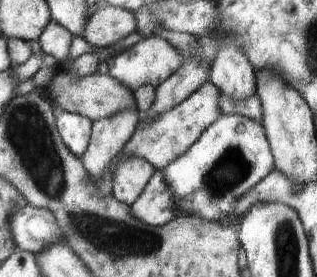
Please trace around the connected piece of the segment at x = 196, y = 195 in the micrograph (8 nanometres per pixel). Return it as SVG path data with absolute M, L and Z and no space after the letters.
M222 114L202 133L201 139L187 153L161 171L176 197L176 202L184 211L183 216L199 216L204 220L219 222L223 215L228 217L231 214L235 199L269 176L274 168L275 157L262 122L243 114Z

